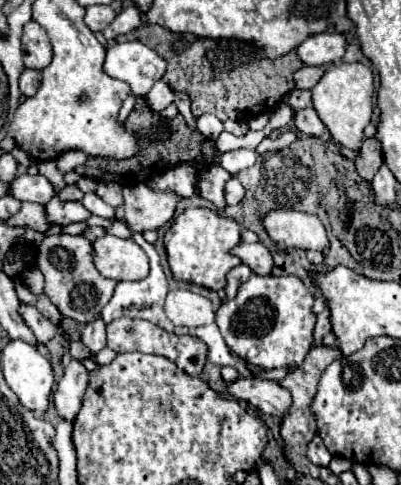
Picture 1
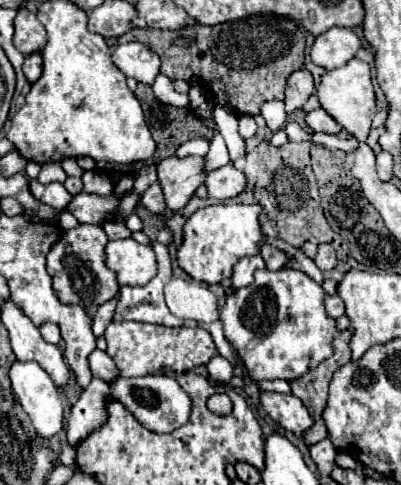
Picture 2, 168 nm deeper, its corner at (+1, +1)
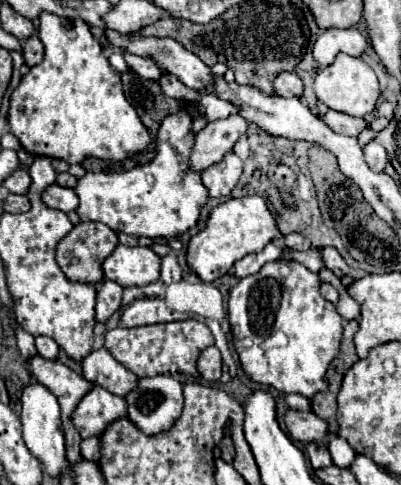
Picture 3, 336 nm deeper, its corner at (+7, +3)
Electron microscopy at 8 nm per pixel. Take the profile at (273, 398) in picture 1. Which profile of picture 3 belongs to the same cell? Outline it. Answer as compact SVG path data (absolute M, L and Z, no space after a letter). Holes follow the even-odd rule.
M290 408L286 412L286 428L290 436L302 444L316 442L328 448L328 422L318 418L314 412L298 412Z

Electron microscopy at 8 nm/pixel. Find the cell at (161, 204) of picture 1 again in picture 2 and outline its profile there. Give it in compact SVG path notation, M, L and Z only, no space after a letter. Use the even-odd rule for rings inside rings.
M170 156L158 162L158 180L166 202L166 212L162 218L168 218L174 212L182 210L194 196L196 188L204 182L204 178L206 174L202 172L202 158L198 156L188 156L184 160Z

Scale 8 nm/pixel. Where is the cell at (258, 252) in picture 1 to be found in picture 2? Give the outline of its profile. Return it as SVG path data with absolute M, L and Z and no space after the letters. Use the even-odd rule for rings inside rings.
M266 244L260 246L260 256L264 258L268 270L280 270L286 264L286 256L280 250L276 250L272 246L266 246Z

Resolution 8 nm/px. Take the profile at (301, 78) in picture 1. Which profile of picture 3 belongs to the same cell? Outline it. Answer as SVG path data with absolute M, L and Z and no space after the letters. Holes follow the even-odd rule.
M280 72L280 76L274 80L274 92L284 98L302 96L302 80L296 72Z

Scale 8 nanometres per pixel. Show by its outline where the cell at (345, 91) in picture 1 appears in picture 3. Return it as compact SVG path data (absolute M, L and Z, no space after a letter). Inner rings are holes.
M340 54L334 64L326 66L314 82L314 92L320 102L324 102L328 108L350 114L350 116L366 116L376 110L376 102L380 96L380 86L374 70L362 60L362 58L352 58L346 54Z

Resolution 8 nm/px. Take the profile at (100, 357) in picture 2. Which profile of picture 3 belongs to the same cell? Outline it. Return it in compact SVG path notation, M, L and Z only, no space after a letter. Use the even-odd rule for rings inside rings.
M98 348L82 360L82 374L86 380L118 396L126 396L128 392L132 392L138 380L138 376L116 362L106 348Z

